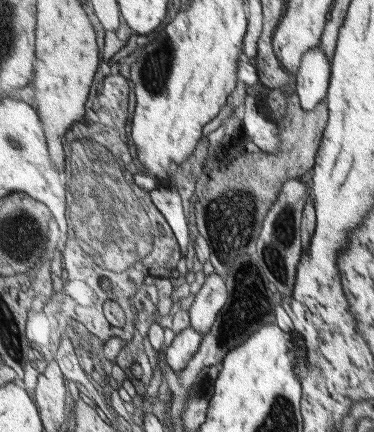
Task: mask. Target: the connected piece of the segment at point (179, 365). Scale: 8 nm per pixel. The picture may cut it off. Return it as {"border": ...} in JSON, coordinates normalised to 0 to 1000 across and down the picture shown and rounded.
{"border":[[[513,752],[468,773],[468,782],[441,815],[449,845],[465,859],[495,854],[519,829],[519,819],[529,817],[543,787],[540,771],[516,762]]]}

